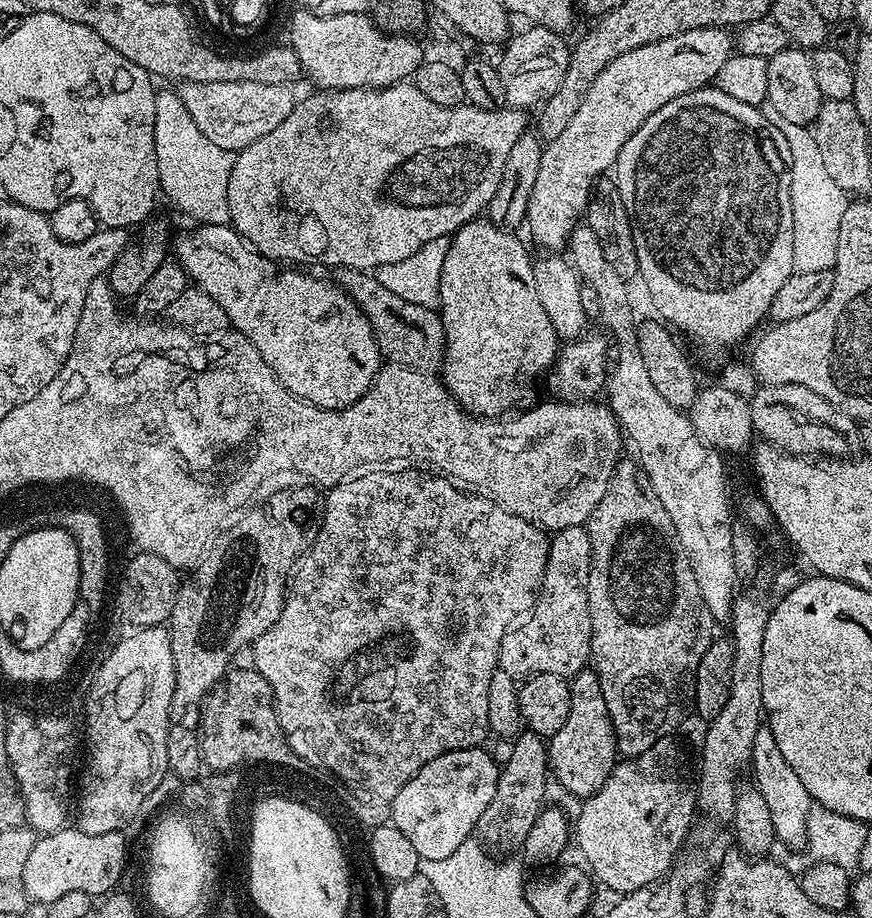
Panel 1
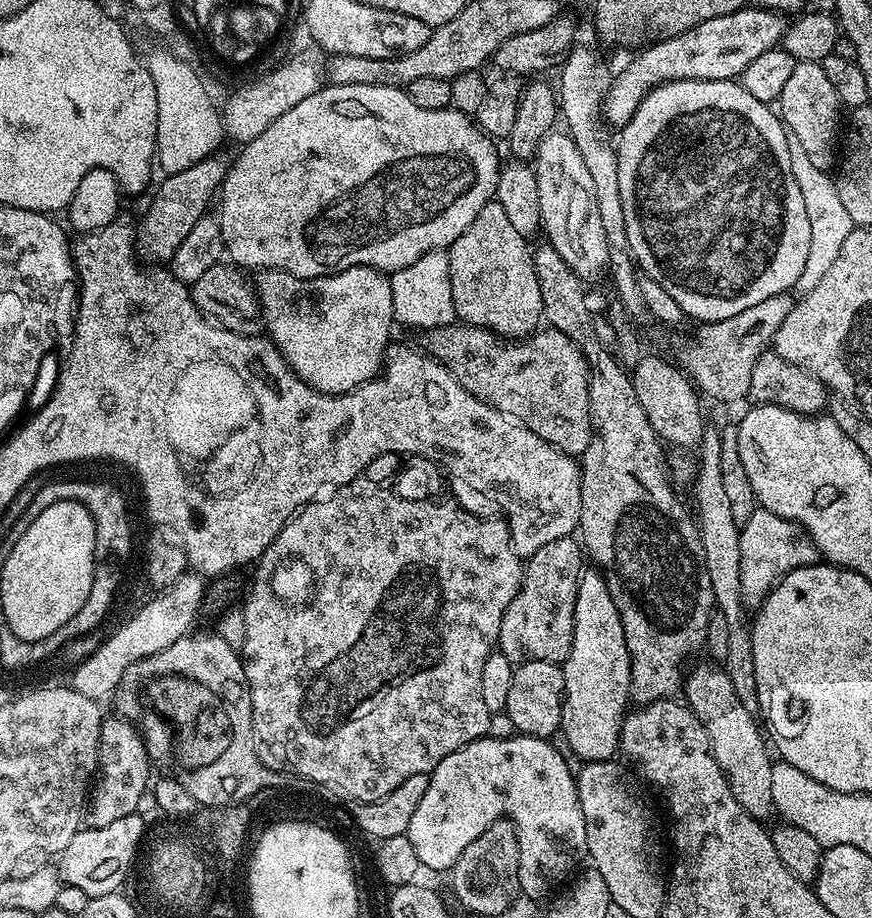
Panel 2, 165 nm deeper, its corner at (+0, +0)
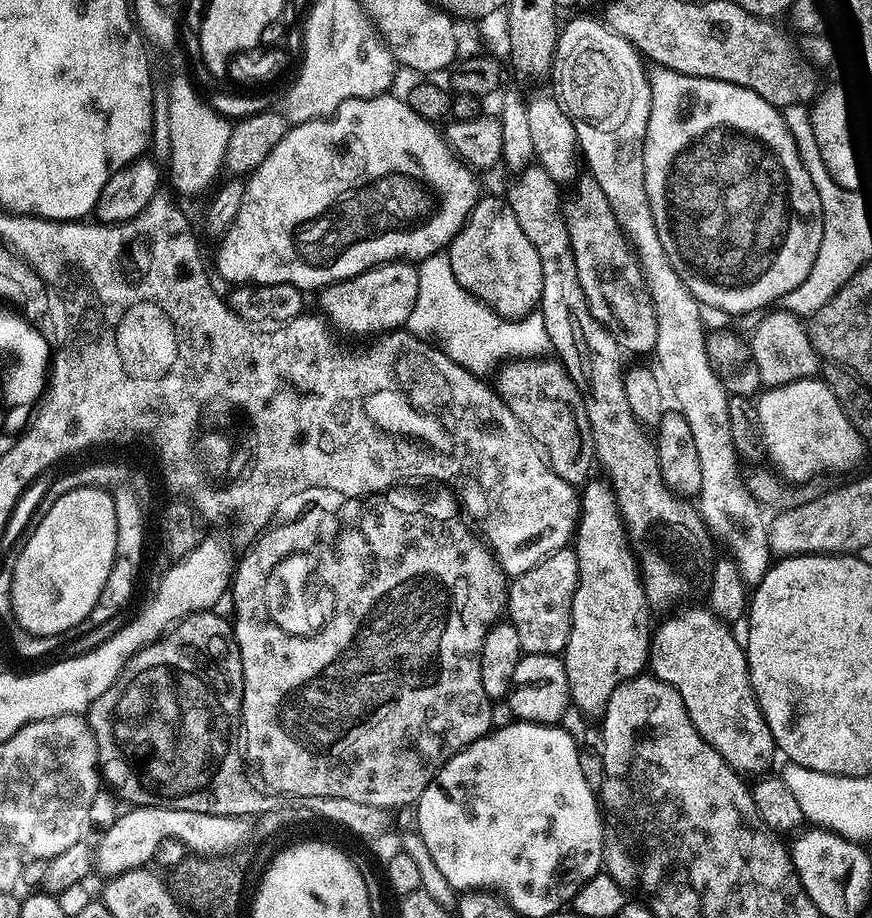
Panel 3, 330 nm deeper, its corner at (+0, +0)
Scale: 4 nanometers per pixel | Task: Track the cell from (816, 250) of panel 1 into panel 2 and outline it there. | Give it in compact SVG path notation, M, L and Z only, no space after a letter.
M788 134L783 137L782 143L788 149L787 171L794 174L794 182L798 182L798 190L802 190L806 218L810 218L810 250L806 254L806 270L802 270L799 282L799 287L807 290L818 286L818 282L822 282L822 277L826 275L826 270L834 266L834 258L838 258L842 242L846 242L854 225L850 214L846 214L846 206L842 206L842 198L838 198L835 179L825 169L814 166L810 158L806 158L806 150L802 150L798 138Z

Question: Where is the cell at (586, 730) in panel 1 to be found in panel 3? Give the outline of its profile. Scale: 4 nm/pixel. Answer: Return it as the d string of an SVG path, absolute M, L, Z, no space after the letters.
M592 478L583 485L579 493L580 518L574 533L574 547L578 558L578 582L572 603L574 615L570 626L570 638L562 653L566 678L572 695L571 707L578 709L584 717L603 717L610 702L610 694L618 690L620 684L632 680L645 671L650 660L650 609L644 588L640 585L632 551L627 545L624 524L616 511L615 496L603 479Z

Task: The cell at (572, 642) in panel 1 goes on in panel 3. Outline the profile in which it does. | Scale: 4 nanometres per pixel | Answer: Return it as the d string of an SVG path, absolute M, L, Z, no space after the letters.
M575 547L556 548L530 570L515 577L508 585L506 616L518 632L521 653L554 656L563 653L570 638L574 594L578 582L578 558Z

